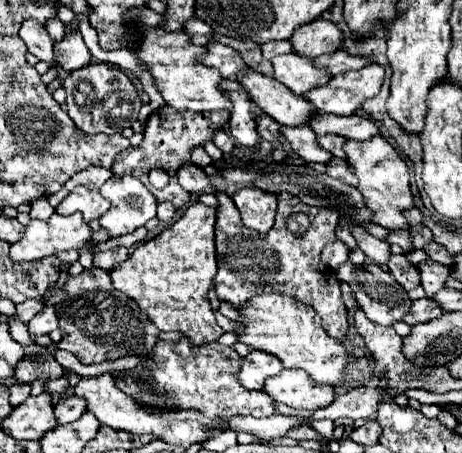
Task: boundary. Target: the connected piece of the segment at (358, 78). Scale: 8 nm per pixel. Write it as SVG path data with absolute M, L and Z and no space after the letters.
M370 63L358 71L348 71L330 79L330 83L308 91L304 97L316 111L334 115L352 115L366 99L378 95L384 69Z

